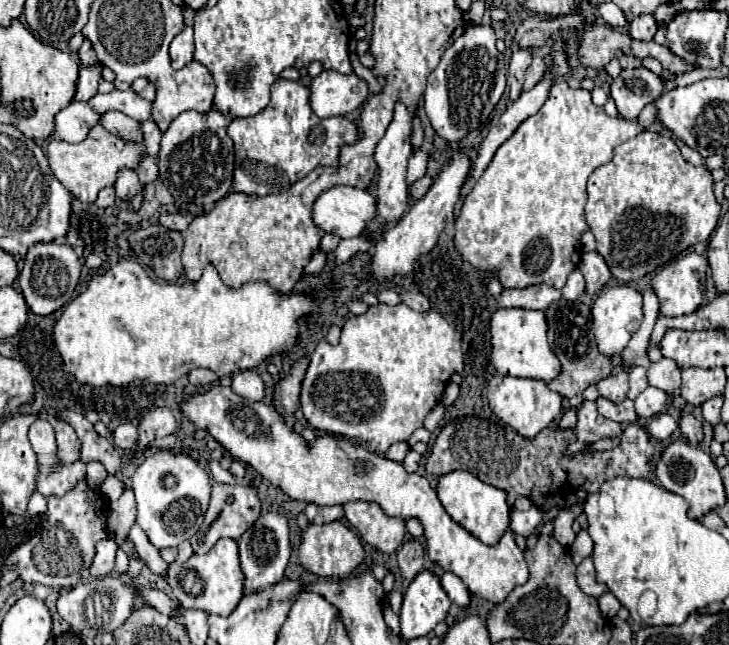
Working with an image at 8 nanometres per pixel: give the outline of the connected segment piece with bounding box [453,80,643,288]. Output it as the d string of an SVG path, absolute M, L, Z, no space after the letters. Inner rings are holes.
M557 80L541 110L523 120L513 136L499 146L491 164L467 194L455 220L453 238L463 260L471 262L477 270L499 268L499 282L505 288L527 288L533 284L561 288L581 260L581 234L587 230L583 208L587 202L585 184L589 174L611 160L615 146L637 136L641 130L637 120L625 120L621 116L609 118L601 106L591 102L589 90L573 90L565 80Z

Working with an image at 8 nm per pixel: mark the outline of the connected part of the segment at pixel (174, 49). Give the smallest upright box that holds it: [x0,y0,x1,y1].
[169,28,195,70]

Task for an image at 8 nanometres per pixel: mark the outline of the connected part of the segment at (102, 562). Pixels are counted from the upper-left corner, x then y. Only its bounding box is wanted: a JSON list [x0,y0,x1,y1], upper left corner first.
[89,538,117,578]

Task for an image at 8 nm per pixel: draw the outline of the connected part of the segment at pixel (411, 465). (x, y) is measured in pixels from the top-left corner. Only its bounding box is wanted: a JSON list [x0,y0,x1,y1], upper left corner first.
[403,450,421,472]

